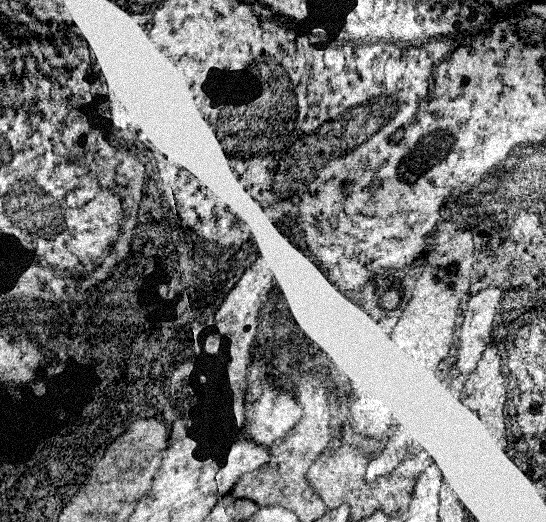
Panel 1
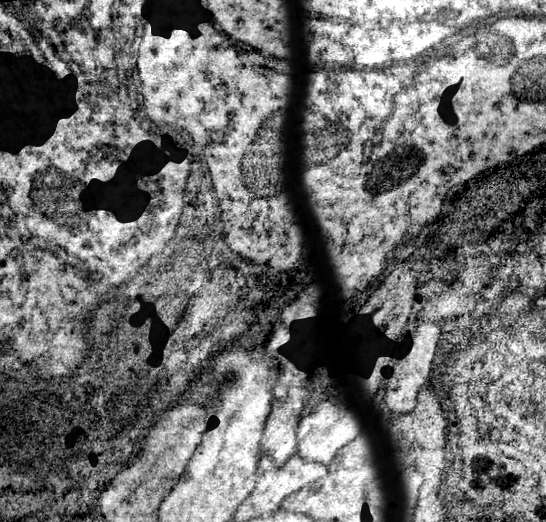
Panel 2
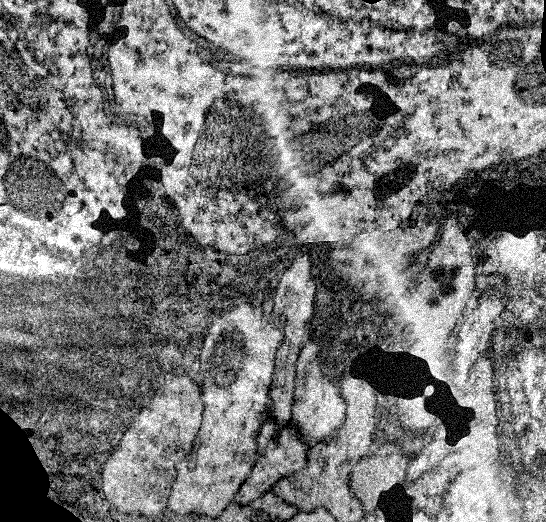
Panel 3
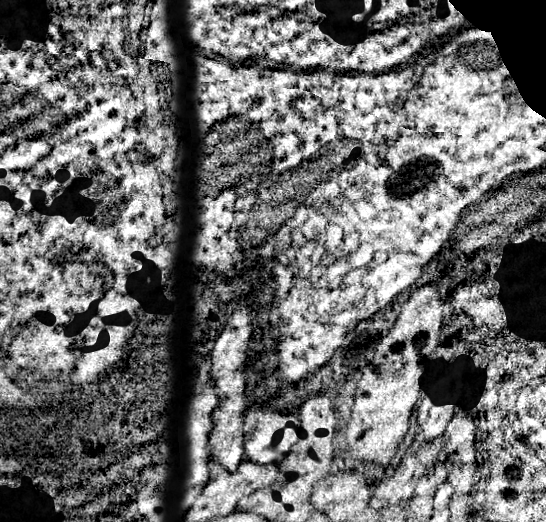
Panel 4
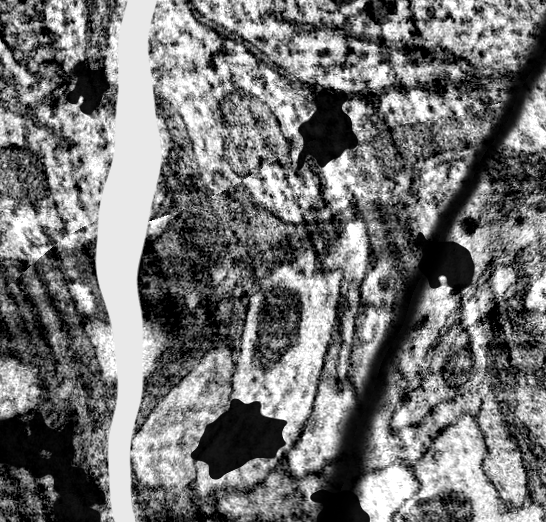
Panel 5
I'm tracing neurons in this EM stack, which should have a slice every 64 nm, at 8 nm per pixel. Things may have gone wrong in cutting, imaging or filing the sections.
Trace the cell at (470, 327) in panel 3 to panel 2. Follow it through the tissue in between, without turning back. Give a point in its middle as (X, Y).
(412, 372)

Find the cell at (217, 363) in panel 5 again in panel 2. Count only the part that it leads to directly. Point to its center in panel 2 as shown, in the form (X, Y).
(130, 503)

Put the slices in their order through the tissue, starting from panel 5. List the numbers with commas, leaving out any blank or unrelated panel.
5, 3, 1, 2, 4

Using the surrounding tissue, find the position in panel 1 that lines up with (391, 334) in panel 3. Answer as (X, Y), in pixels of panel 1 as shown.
(385, 296)

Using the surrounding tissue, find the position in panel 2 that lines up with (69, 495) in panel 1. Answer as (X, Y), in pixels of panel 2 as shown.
(110, 464)

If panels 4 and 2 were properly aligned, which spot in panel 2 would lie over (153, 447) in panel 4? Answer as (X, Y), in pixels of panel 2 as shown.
(120, 455)

